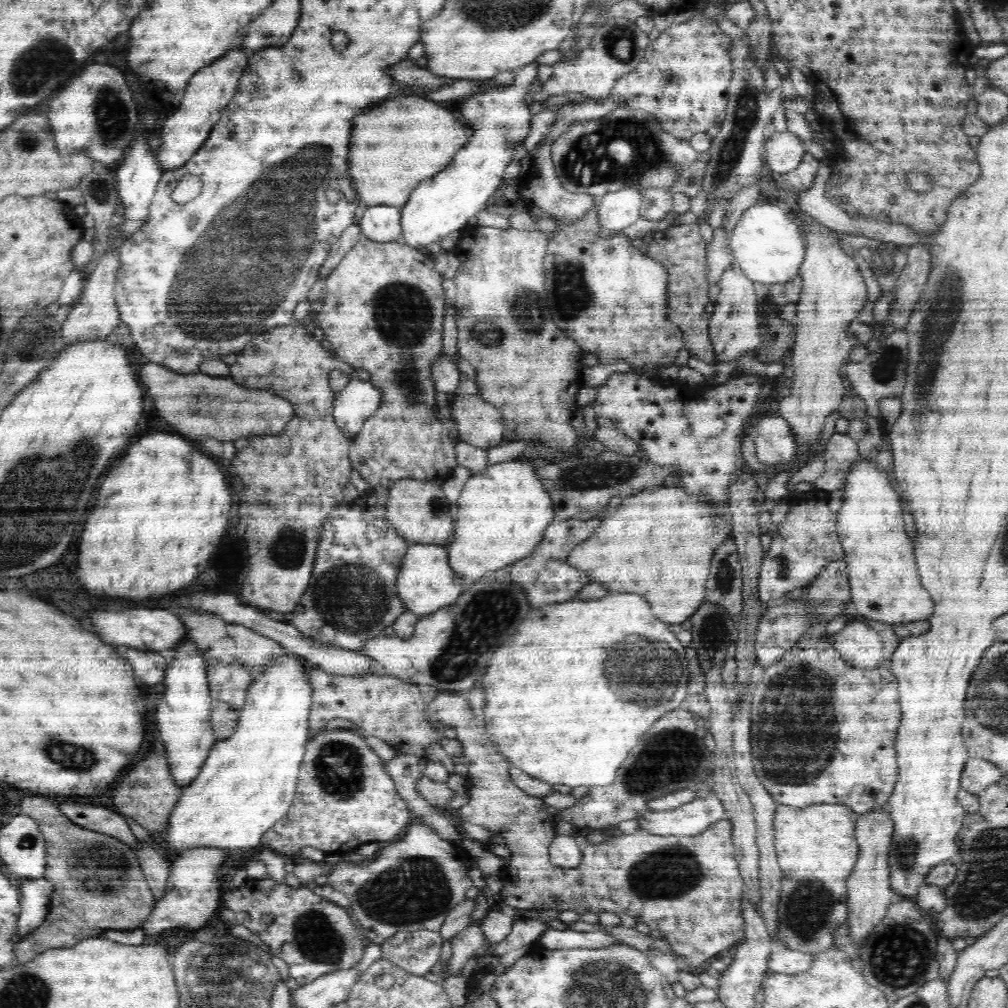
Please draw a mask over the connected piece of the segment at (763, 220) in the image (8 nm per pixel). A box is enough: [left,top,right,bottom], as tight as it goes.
[729,202,806,286]

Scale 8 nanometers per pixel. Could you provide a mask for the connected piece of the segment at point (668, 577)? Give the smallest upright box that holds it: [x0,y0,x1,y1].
[567,488,731,623]

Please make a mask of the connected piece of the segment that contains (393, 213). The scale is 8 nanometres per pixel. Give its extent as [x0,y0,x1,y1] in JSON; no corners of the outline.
[359,205,401,242]

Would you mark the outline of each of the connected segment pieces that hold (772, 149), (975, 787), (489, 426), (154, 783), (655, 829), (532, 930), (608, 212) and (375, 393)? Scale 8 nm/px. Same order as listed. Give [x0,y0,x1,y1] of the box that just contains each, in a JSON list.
[[763,131,808,177],[961,758,1003,795],[451,395,504,449],[112,750,182,833],[638,792,726,836],[494,918,550,960],[599,188,643,230],[333,374,383,438]]

